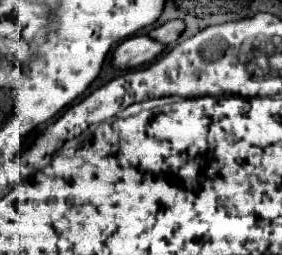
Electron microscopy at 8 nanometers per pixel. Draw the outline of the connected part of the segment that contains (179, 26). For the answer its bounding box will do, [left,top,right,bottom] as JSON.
[149,20,185,46]

